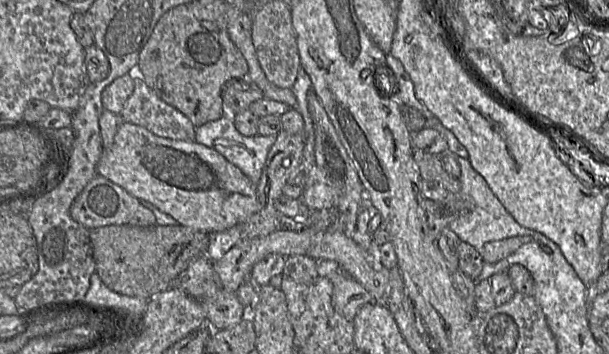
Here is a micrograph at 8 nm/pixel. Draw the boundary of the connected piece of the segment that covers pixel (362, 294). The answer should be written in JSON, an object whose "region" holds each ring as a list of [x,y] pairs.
{"region":[[[329,259],[318,261],[317,272],[331,281],[334,307],[346,319],[353,320],[365,304],[375,303],[373,296],[350,277],[336,261]]]}

